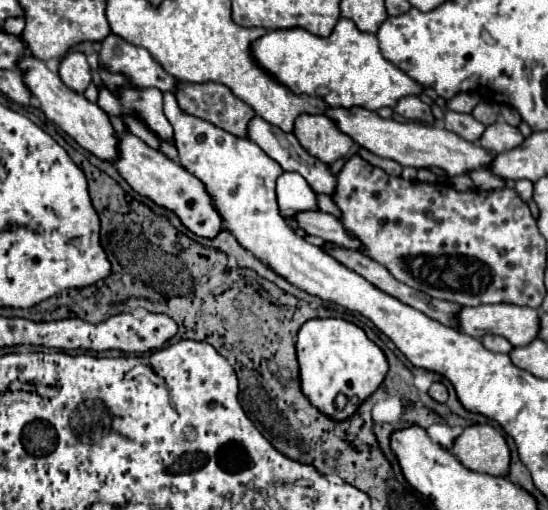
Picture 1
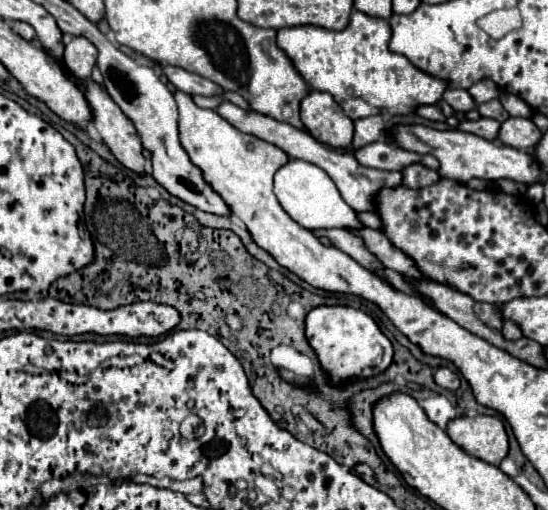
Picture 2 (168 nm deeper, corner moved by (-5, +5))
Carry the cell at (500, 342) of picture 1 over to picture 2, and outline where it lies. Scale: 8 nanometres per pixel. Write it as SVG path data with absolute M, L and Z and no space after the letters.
M505 320L505 324L503 324L503 336L507 340L517 340L517 338L523 336L523 332L521 332L521 328L513 320Z

